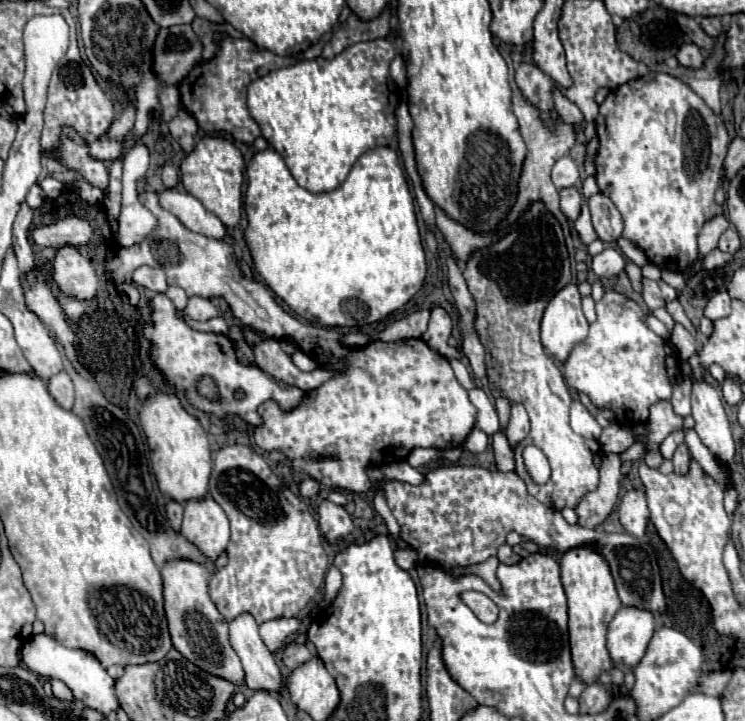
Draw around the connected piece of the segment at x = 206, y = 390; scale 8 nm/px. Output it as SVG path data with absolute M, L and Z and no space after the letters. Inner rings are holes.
M201 377L197 381L197 391L199 391L199 395L203 395L209 401L219 399L219 391L217 391L217 387L215 387L215 383L213 383L211 377Z

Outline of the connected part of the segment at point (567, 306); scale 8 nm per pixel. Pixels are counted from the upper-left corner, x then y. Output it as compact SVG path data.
M575 283L565 285L545 307L541 319L541 343L559 361L569 357L571 345L587 337L589 323L581 311L581 295Z

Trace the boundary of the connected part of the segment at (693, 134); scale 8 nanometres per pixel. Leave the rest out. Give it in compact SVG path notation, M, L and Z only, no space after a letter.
M647 73L613 89L601 103L595 125L599 137L595 179L599 191L607 193L623 213L623 237L641 247L647 259L659 269L683 273L697 257L699 229L705 221L723 213L723 207L715 203L715 191L723 175L723 159L729 145L723 121L677 77L667 73Z

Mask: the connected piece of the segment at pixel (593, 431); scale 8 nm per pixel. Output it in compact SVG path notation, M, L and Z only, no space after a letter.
M579 399L571 403L571 427L575 433L587 439L599 439L601 435L601 425L589 415L589 411Z

